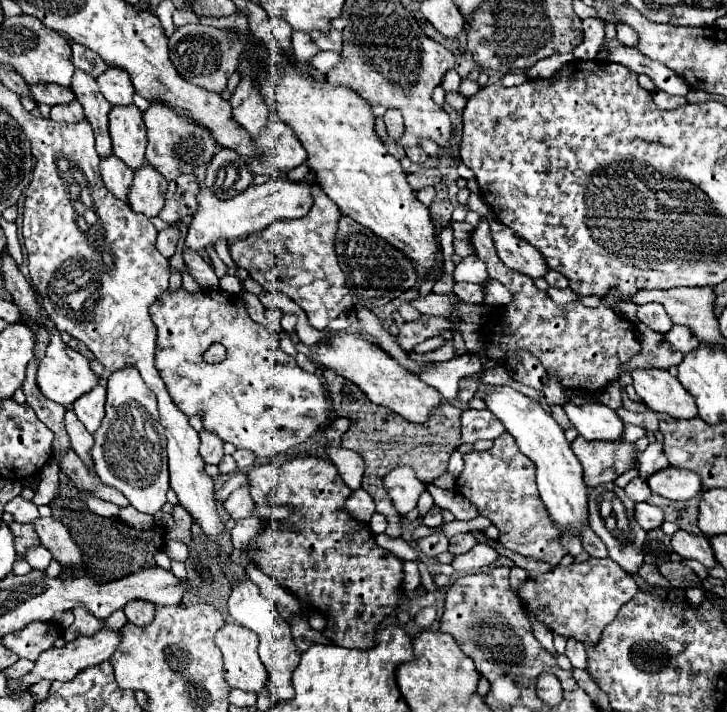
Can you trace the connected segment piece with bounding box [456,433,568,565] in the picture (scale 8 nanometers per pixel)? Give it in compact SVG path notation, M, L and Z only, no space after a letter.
M502 433L494 439L492 449L488 451L472 451L464 455L464 463L466 467L456 481L456 489L478 507L482 517L490 519L492 525L498 527L498 541L506 549L512 549L524 557L558 565L568 551L562 547L558 527L550 523L550 515L546 515L546 507L538 495L534 463L520 453L516 443L510 443L510 435Z

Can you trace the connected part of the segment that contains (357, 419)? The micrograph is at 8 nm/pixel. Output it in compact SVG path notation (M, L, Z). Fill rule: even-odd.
M330 369L324 371L324 383L326 383L326 391L328 391L328 397L332 401L332 409L336 411L336 415L352 419L348 431L342 435L342 447L352 449L364 457L366 473L364 473L362 487L374 497L376 511L388 519L386 535L402 537L402 519L398 511L394 509L390 495L384 491L382 479L394 467L400 467L400 465L412 467L416 471L416 479L424 483L432 483L434 479L444 475L450 455L462 445L462 439L460 439L462 409L450 403L440 403L438 407L434 407L426 423L412 423L408 419L402 419L400 415L396 415L394 411L386 407L380 407L380 405L376 407L374 403L366 399L360 387L356 387L354 383L350 383L348 379L340 377L338 373Z

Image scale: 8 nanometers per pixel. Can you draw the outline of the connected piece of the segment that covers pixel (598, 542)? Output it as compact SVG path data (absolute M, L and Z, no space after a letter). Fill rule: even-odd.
M590 526L584 527L581 535L581 541L584 548L591 557L606 558L608 557L607 548L602 540L592 531Z

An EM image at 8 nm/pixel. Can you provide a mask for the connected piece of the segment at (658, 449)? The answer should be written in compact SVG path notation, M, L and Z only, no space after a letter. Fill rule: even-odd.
M652 441L646 451L638 455L638 473L640 477L650 477L652 473L668 467L668 459L664 455L664 445L660 441Z

